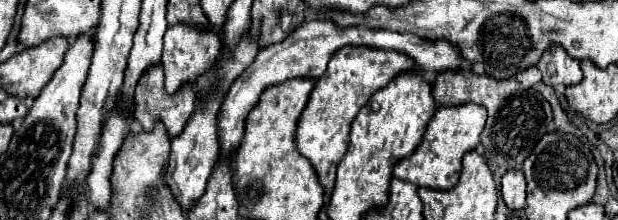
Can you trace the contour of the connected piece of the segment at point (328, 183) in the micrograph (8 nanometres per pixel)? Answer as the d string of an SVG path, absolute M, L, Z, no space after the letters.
M343 47L339 49L321 79L317 79L315 89L311 91L309 103L299 119L297 127L297 147L311 161L317 171L317 177L329 197L335 185L335 167L343 159L349 147L351 123L357 117L359 109L371 99L371 95L383 89L393 77L405 71L413 71L413 59L405 53L373 49L373 47Z

